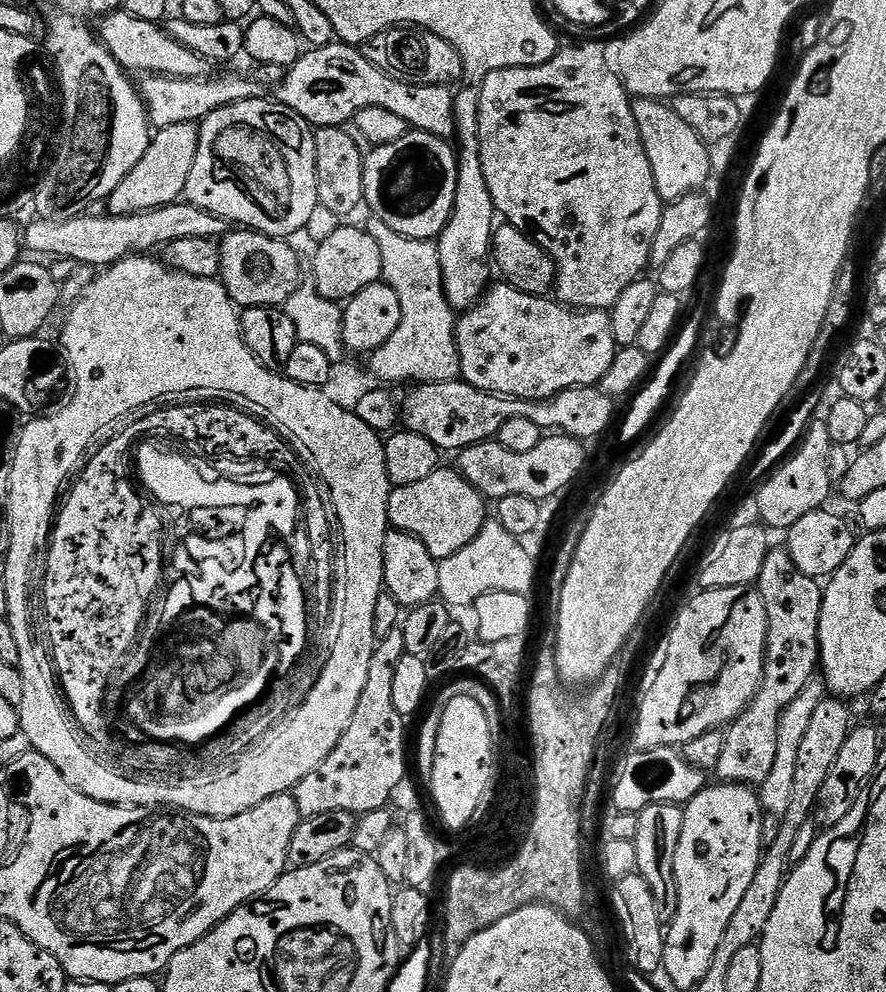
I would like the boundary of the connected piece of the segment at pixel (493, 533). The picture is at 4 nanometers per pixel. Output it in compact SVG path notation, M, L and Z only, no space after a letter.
M495 518L485 520L482 530L478 530L478 538L474 542L462 546L458 554L450 554L450 558L439 561L438 596L449 609L471 609L482 594L505 592L506 594L522 594L528 596L536 584L536 564L530 553L524 549L525 541L519 536L510 534L506 526Z

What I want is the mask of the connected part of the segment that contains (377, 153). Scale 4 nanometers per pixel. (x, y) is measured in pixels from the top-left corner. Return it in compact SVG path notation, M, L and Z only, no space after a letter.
M409 130L398 142L375 145L364 158L364 204L372 207L373 217L386 222L390 230L406 238L436 240L454 210L457 159L457 149L445 137L429 132Z

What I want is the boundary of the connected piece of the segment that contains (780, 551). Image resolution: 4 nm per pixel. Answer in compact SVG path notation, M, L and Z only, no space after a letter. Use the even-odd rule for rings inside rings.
M769 547L758 591L764 603L764 673L760 688L737 720L724 732L726 747L714 770L717 781L725 784L759 786L770 778L770 769L778 755L778 722L782 714L817 675L820 662L820 611L824 594L817 577L802 574L794 566L787 547Z

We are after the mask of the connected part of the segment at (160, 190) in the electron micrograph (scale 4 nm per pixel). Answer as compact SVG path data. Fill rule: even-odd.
M178 122L178 126L166 126L153 135L142 162L122 178L119 186L112 191L106 201L107 211L114 216L129 216L135 212L149 212L151 208L161 208L175 204L184 196L190 170L194 170L194 158L198 154L199 127L195 124Z

